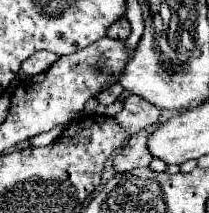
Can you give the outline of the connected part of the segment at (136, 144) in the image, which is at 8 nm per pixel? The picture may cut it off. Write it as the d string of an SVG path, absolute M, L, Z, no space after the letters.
M157 124L149 126L149 128L141 130L141 132L137 132L135 136L131 136L129 142L127 142L127 146L125 146L125 150L121 150L119 156L113 158L113 168L115 168L117 174L129 172L133 168L147 168L149 166L149 162L153 160L153 156L147 150L147 138L149 138L149 134L151 134L153 128L157 128Z

